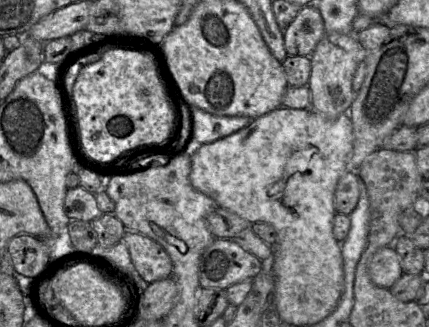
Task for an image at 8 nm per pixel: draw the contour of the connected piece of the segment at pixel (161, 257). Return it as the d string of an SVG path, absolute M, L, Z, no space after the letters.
M127 230L122 240L128 247L137 271L136 277L143 285L172 276L173 262L158 242L140 233Z

